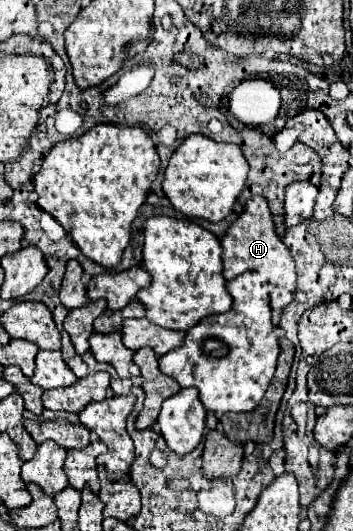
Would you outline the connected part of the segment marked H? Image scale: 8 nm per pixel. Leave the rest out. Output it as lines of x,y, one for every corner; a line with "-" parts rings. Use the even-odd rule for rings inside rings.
252,196
246,202
244,212
230,224
226,234
220,238
220,244
222,244
222,262
224,262
222,276
226,280
232,280
246,270
262,272
262,274
266,274
266,278
270,282
272,310
282,310
286,304
290,304
290,300
294,298
294,292
296,292
294,260
292,260
288,248
282,244
280,236
276,234
276,228
274,228
274,222
272,222
264,196

